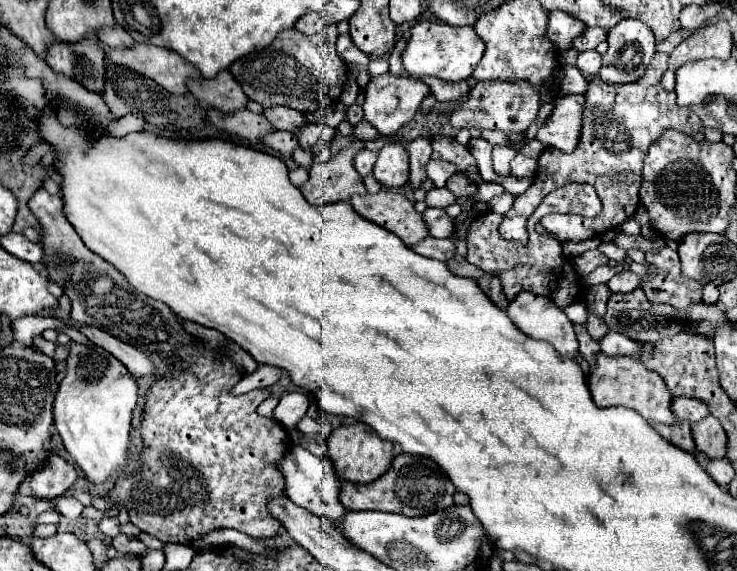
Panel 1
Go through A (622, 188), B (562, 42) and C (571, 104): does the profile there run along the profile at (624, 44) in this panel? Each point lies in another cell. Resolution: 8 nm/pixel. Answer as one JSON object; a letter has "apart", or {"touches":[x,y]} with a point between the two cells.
{"A":{"touches":[628,82]},"B":"apart","C":"apart"}

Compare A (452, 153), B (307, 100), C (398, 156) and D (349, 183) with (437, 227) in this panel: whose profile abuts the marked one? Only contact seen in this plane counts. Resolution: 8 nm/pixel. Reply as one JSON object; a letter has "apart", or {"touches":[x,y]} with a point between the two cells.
{"A":"apart","B":"apart","C":"apart","D":"apart"}

